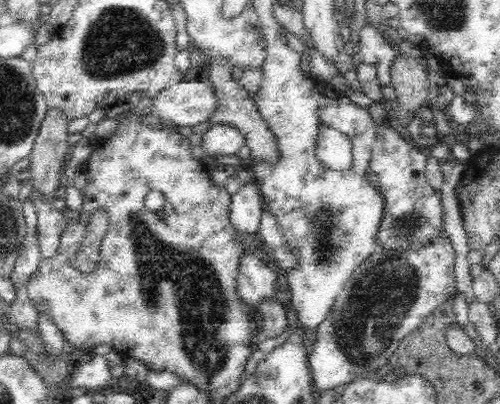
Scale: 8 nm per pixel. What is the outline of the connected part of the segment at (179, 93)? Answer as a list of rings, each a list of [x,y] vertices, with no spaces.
[[[187,81],[167,87],[149,105],[151,115],[163,123],[177,127],[195,127],[197,123],[209,121],[217,111],[215,87],[203,81]]]

